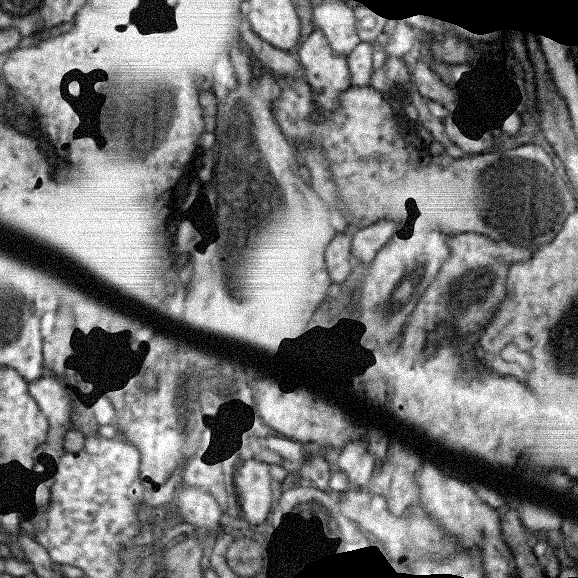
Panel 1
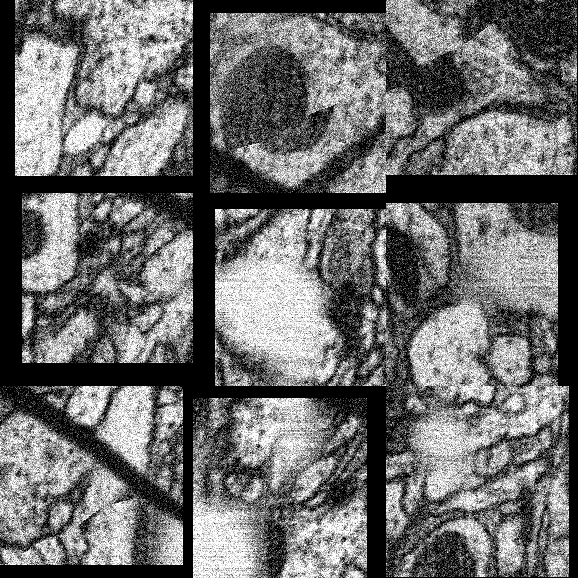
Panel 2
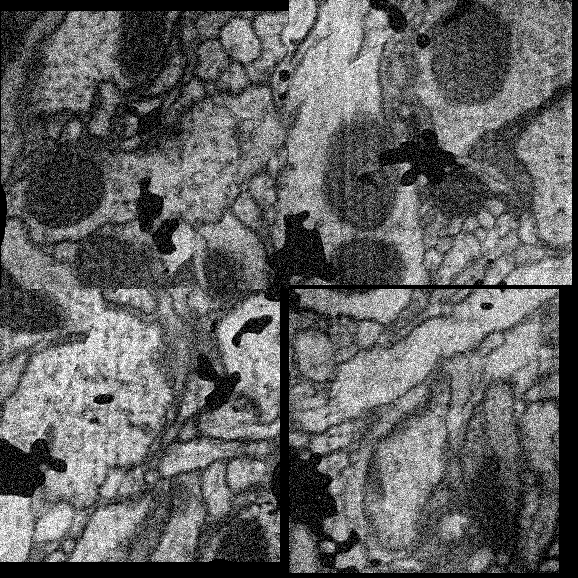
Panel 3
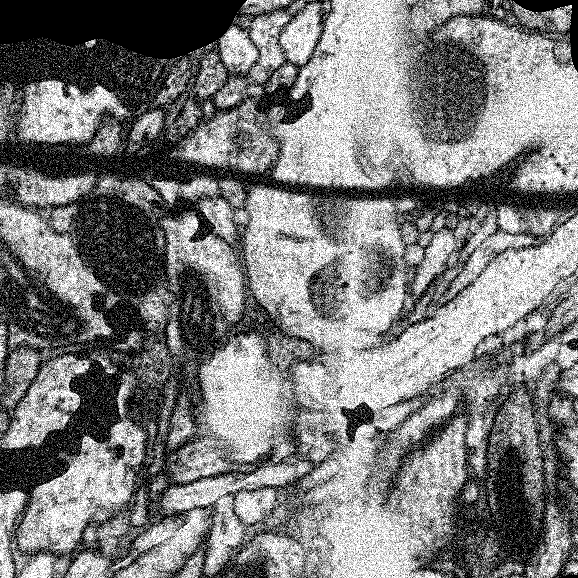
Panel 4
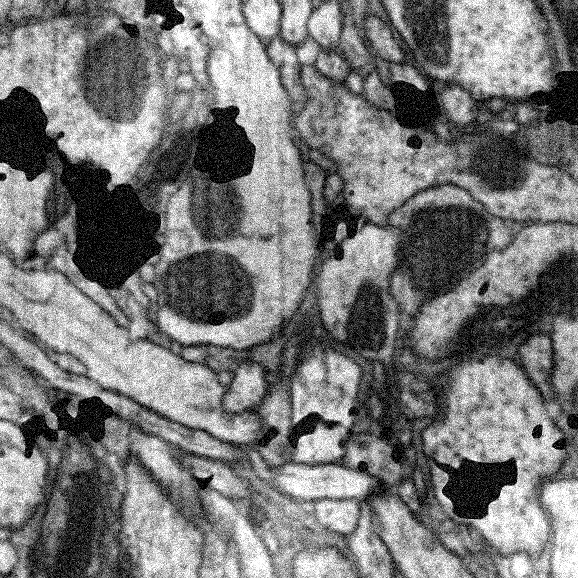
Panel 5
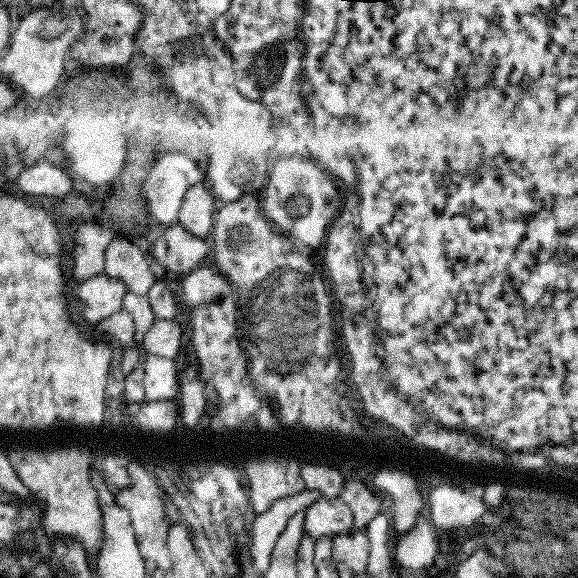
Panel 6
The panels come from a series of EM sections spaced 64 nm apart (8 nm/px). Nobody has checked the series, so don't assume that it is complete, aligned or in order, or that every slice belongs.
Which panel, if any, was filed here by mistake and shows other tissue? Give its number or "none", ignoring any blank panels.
6

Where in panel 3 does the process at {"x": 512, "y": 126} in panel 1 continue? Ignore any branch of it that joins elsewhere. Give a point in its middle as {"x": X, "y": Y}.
{"x": 72, "y": 132}

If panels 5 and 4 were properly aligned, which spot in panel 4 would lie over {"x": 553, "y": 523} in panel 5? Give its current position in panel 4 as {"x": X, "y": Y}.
{"x": 9, "y": 531}

